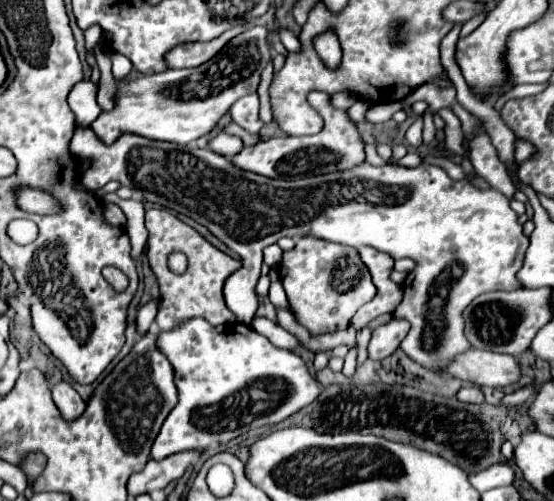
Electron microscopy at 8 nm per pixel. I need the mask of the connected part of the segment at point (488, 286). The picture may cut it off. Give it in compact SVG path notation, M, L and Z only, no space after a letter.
M75 135L71 139L71 151L75 155L89 155L93 159L91 167L81 175L81 183L87 189L97 191L115 179L127 187L135 185L143 191L147 201L195 219L241 257L243 265L227 277L223 295L237 323L243 325L251 325L257 311L255 285L261 273L263 249L277 243L281 237L291 237L297 241L305 235L313 235L349 247L371 245L389 253L393 259L415 259L417 267L403 283L403 301L395 309L393 317L411 323L411 329L401 343L405 355L435 373L441 373L441 367L447 365L451 357L471 347L463 333L461 311L481 293L489 293L493 289L511 291L519 287L515 273L521 267L529 239L523 235L523 227L517 223L517 213L509 207L509 199L495 189L479 189L471 181L453 181L437 165L373 167L363 161L359 167L353 167L353 171L283 181L237 169L227 157L207 149L143 139L141 135L121 135L111 145L103 145L97 135Z

